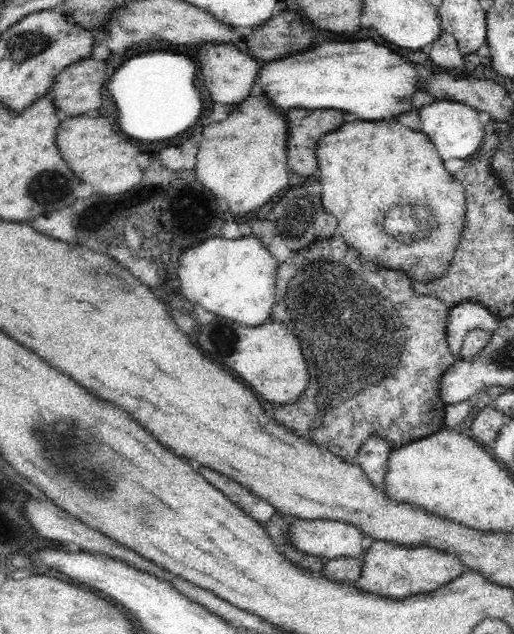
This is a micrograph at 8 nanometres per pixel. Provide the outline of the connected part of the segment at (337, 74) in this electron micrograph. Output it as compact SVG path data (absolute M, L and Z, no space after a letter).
M360 39L360 41L350 41L350 43L348 43L348 41L322 41L316 49L308 51L308 49L305 48L304 51L306 51L306 53L302 53L302 55L296 55L296 53L294 53L294 55L281 56L280 59L272 59L262 63L251 93L259 94L261 97L264 97L265 101L268 101L268 105L272 106L272 109L284 113L294 108L304 108L305 110L340 110L348 113L349 116L358 116L358 118L362 118L363 120L385 120L386 118L396 118L400 113L406 113L406 111L409 112L410 109L414 109L414 107L412 107L414 103L412 103L410 97L412 97L416 91L420 91L420 75L418 75L418 71L412 67L412 63L410 63L408 59L404 59L402 55L390 51L388 47L378 45L378 43L374 43L372 39Z

